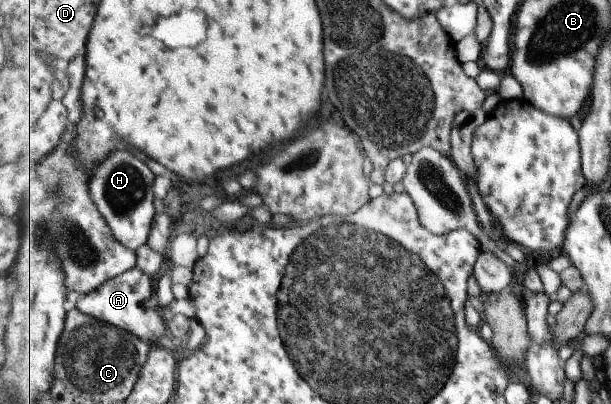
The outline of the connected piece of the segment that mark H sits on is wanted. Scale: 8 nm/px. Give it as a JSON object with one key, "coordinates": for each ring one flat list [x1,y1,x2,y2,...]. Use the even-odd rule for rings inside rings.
{"coordinates":[[121,150,107,156,107,160,99,164,91,179,89,190,95,206,105,216,107,224,110,224,113,236,131,250,139,250,150,240,154,219,157,216,157,208,153,204,156,178,146,159,137,158,130,150]]}

